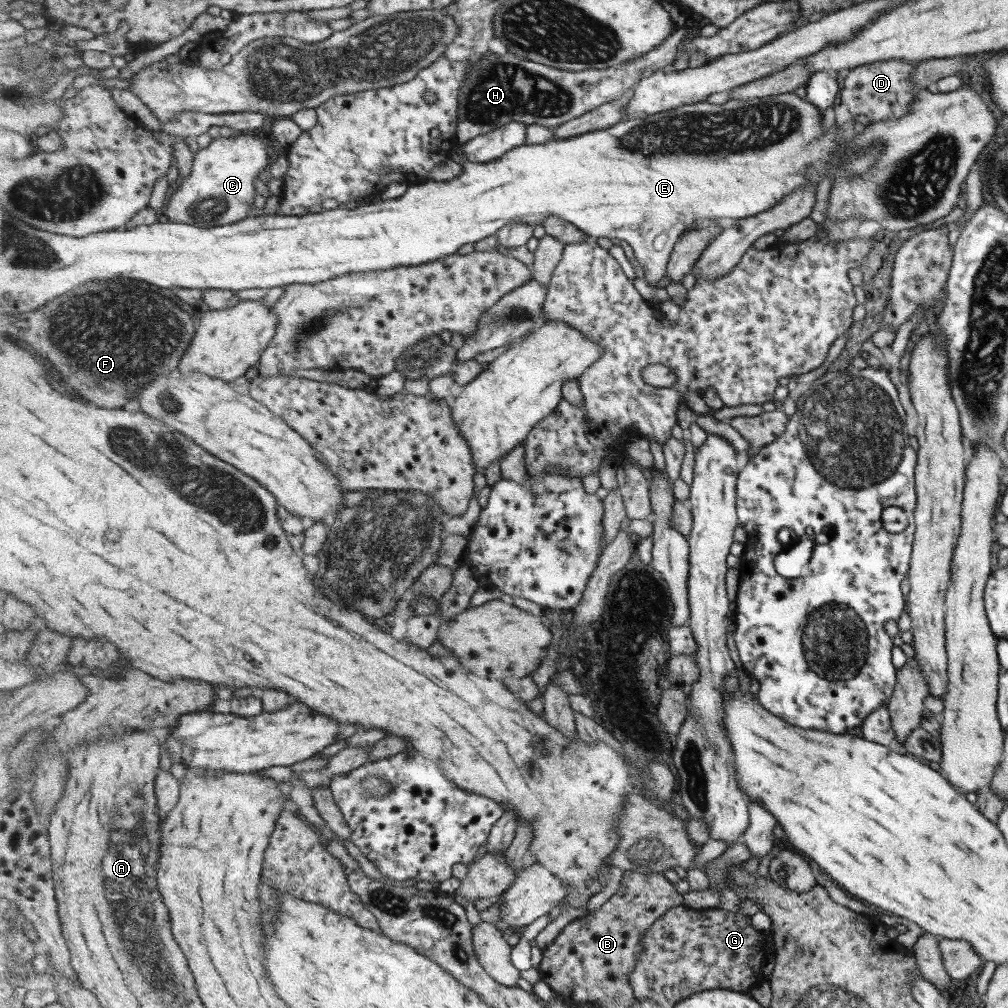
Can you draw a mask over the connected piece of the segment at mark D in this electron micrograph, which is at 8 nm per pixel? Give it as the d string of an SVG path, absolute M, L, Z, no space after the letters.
M894 58L869 64L854 66L847 70L847 75L841 82L837 99L847 106L853 119L858 125L899 118L908 111L910 102L916 97L919 88L910 86L908 76L912 73L917 62L907 62Z

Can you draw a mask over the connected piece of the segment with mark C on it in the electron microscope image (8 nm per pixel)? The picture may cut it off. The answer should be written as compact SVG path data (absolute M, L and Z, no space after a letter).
M244 132L237 137L217 136L208 147L194 154L191 177L183 180L165 204L162 216L169 222L213 228L244 221L260 203L255 182L265 171L269 171L273 154L265 140Z

